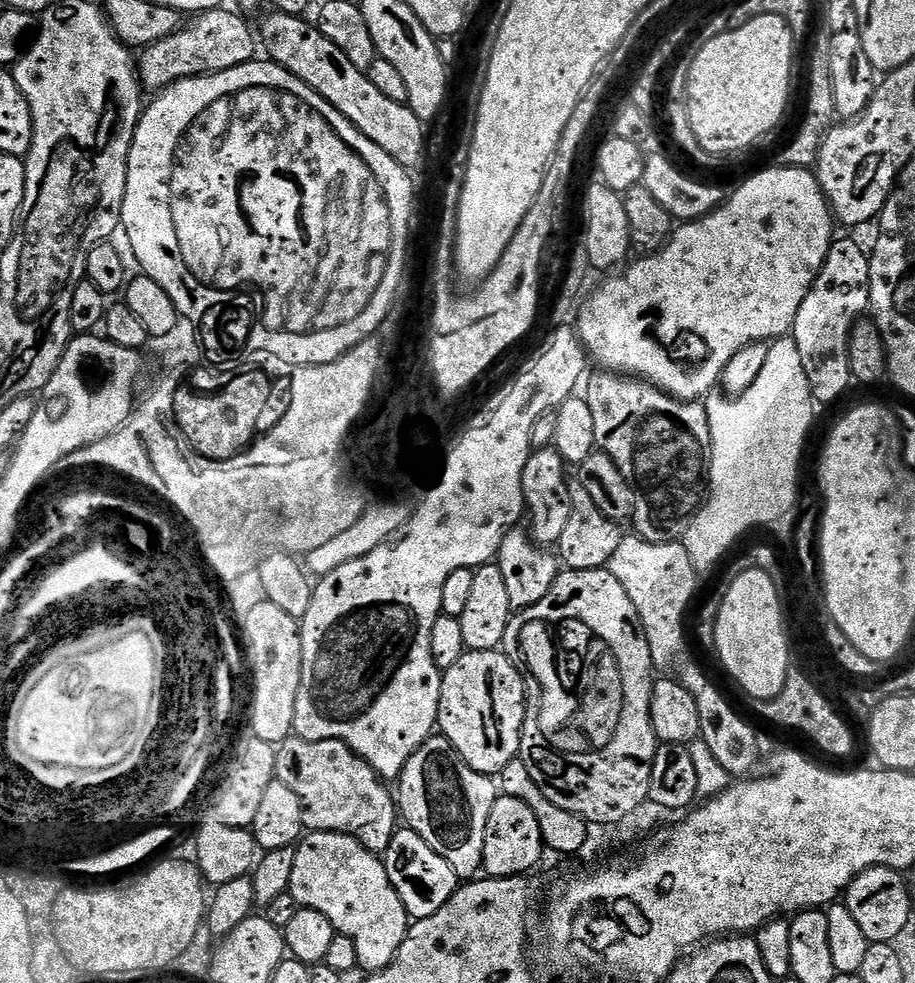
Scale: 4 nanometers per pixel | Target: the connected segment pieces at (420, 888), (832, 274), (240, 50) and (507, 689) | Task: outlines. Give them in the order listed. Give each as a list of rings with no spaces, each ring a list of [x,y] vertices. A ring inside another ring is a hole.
[[[407,826],[397,827],[394,838],[390,838],[390,846],[386,846],[382,853],[382,859],[394,890],[398,890],[398,898],[402,898],[402,906],[406,906],[413,921],[438,914],[462,883],[461,877],[454,874],[454,866],[450,866],[442,854],[434,854],[434,850],[422,842],[420,835]]]
[[[833,239],[830,250],[826,254],[826,262],[820,267],[812,289],[802,298],[802,306],[798,306],[798,314],[794,318],[791,338],[798,342],[798,354],[802,357],[802,367],[806,369],[806,378],[810,382],[812,399],[817,405],[832,404],[848,387],[853,387],[854,381],[850,370],[850,334],[857,320],[861,319],[860,308],[867,309],[870,301],[870,256],[852,240]]]
[[[227,7],[212,8],[209,12],[201,12],[195,17],[192,25],[182,26],[174,34],[162,38],[158,42],[149,44],[138,56],[138,75],[140,83],[145,89],[156,88],[163,90],[179,80],[191,76],[209,76],[222,70],[236,68],[240,64],[251,64],[258,56],[258,40],[254,35],[254,28],[247,24],[245,17],[239,11],[227,12]]]
[[[465,651],[454,666],[443,669],[439,731],[475,772],[495,777],[520,754],[524,716],[530,711],[526,676],[503,651]]]

